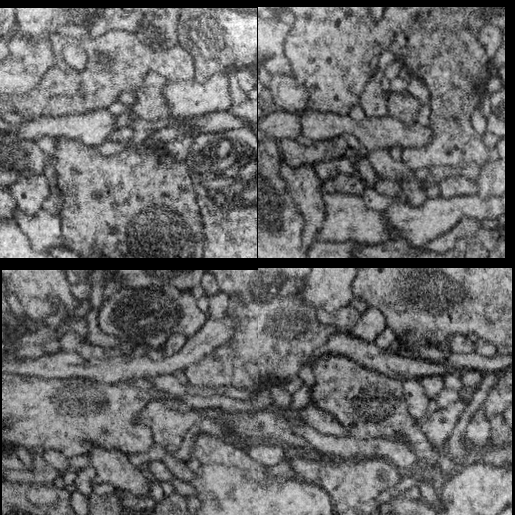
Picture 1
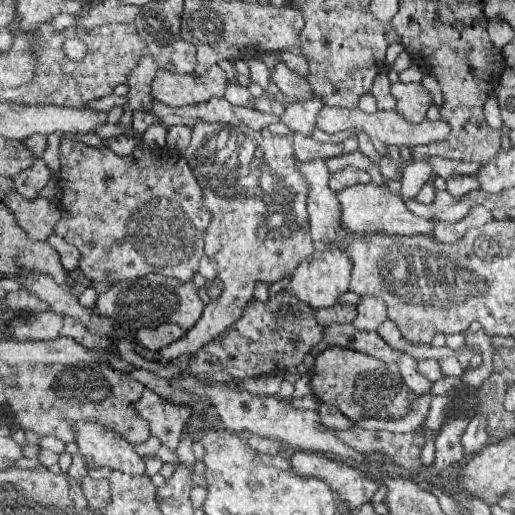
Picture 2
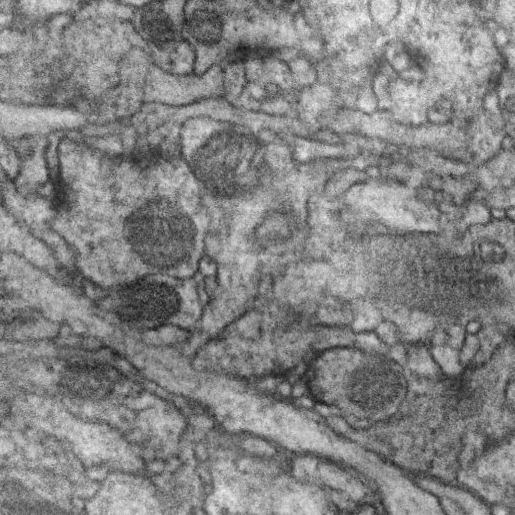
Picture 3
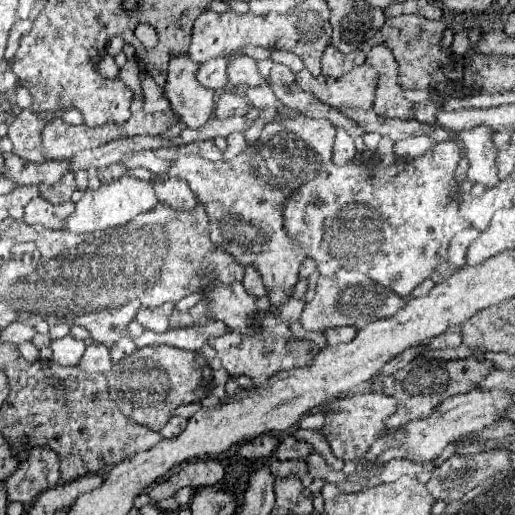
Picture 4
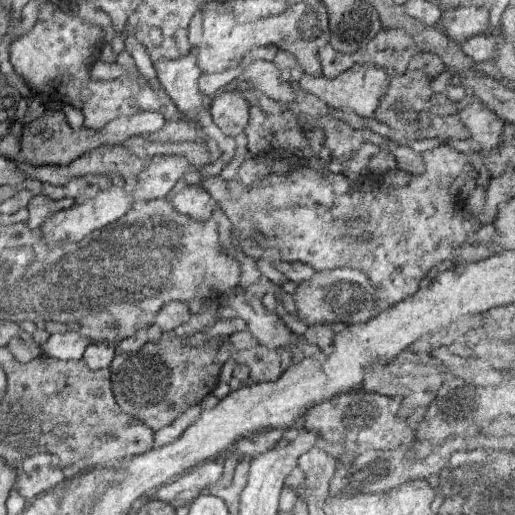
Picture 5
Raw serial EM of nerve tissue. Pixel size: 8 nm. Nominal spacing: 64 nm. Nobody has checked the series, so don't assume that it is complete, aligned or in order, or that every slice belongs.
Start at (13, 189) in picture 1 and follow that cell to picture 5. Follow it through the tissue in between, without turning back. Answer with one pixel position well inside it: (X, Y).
(486, 126)

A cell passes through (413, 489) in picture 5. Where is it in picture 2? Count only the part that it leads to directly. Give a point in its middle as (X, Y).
(134, 506)

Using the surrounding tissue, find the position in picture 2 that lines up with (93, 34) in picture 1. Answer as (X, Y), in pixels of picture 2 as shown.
(94, 26)

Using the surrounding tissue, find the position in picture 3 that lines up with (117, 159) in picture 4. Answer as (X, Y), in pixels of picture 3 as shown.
(397, 159)

